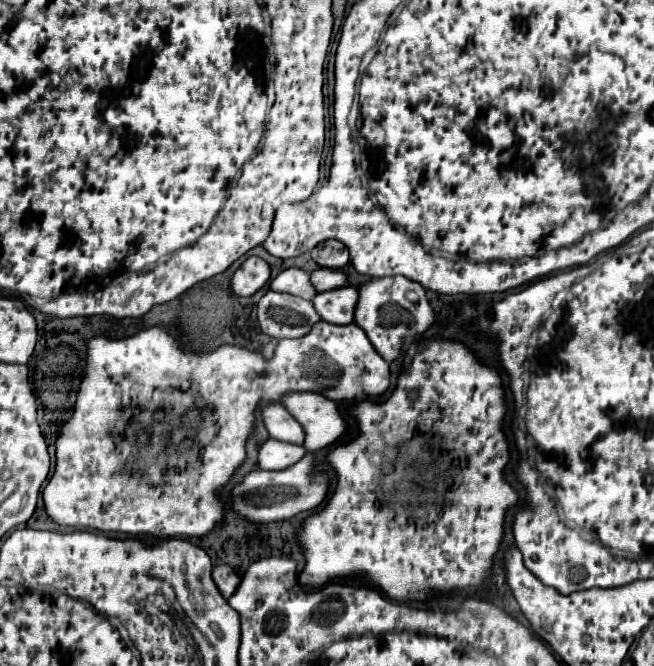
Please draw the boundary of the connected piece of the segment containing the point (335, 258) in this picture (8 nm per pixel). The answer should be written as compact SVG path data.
M324 241L312 249L312 259L320 267L328 269L342 269L348 263L348 249L340 241Z

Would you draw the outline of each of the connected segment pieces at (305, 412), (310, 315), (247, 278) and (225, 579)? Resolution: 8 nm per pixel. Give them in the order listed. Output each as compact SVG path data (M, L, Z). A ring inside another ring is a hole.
M290 391L282 397L282 405L302 425L306 433L304 447L308 451L332 445L346 431L346 421L340 415L338 403L322 393Z
M266 291L258 303L260 329L274 339L304 337L316 321L320 319L310 301L288 293Z
M248 257L234 273L230 289L234 295L250 297L270 279L270 267L260 257Z
M218 565L218 567L214 567L212 579L214 579L216 587L220 589L220 593L222 593L226 599L228 599L228 597L236 591L236 587L240 585L240 577L236 575L236 571L234 571L230 565Z

